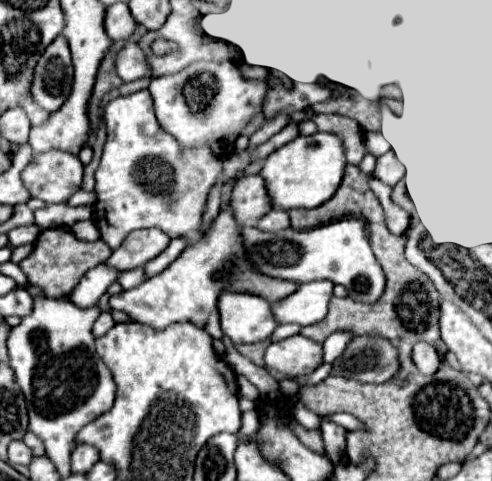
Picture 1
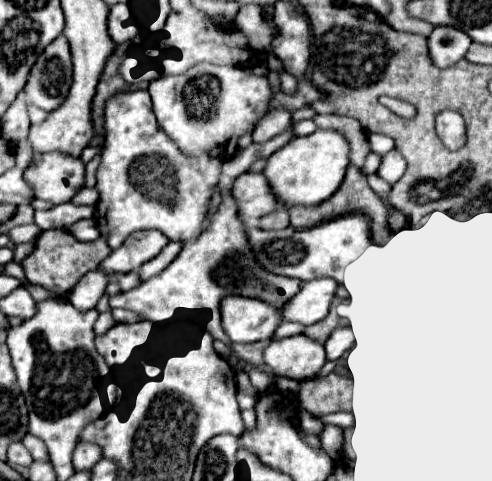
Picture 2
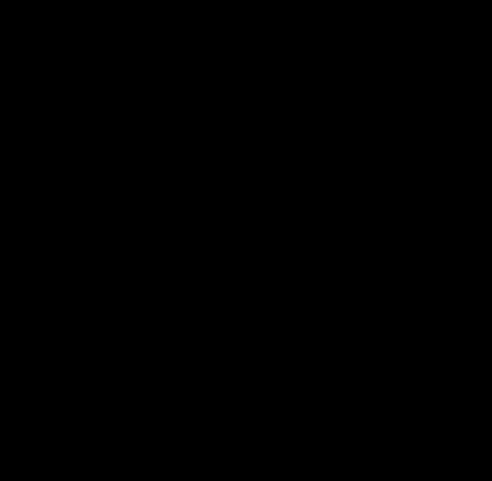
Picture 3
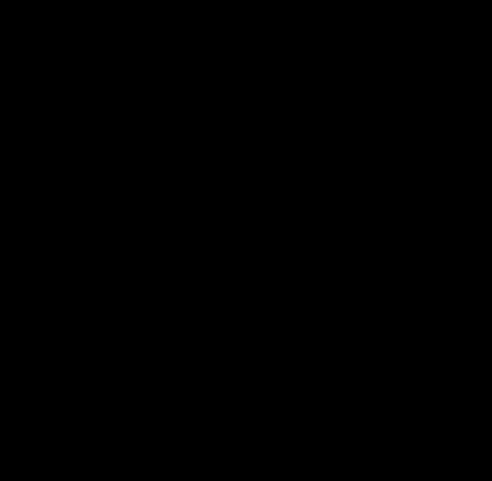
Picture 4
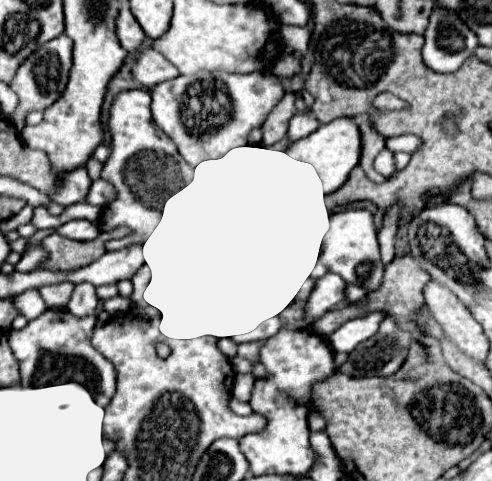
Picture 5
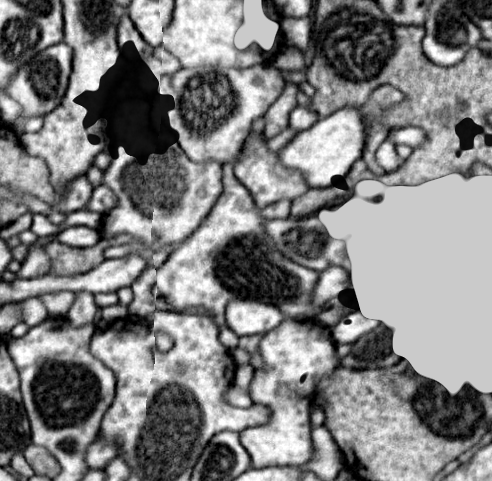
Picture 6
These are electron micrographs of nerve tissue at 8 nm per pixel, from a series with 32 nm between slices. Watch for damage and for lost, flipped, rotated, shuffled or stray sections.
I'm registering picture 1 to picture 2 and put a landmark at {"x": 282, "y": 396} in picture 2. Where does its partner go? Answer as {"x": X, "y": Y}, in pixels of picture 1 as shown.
{"x": 282, "y": 396}

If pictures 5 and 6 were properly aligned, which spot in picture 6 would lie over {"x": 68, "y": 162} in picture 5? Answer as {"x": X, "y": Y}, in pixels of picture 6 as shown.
{"x": 67, "y": 169}

